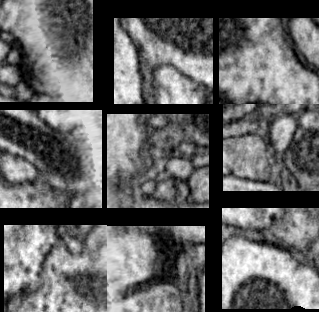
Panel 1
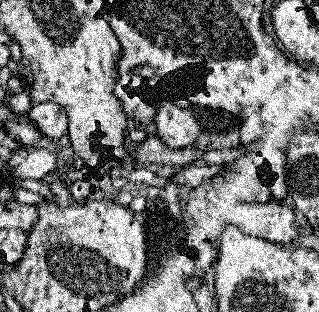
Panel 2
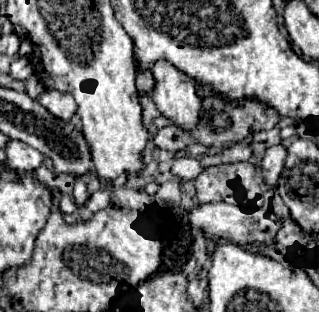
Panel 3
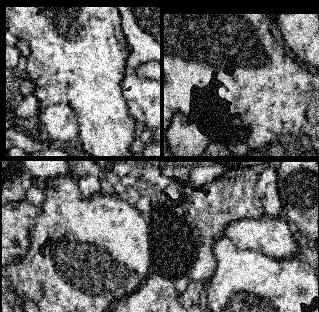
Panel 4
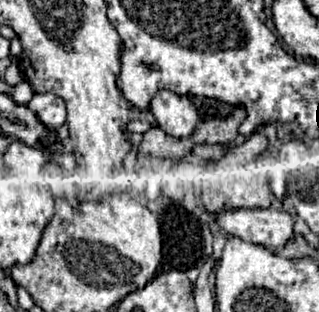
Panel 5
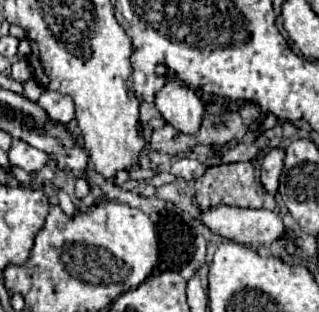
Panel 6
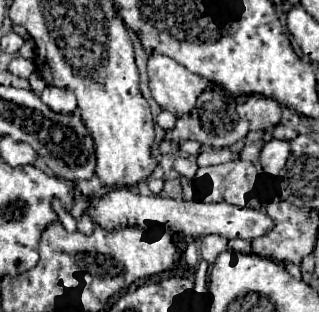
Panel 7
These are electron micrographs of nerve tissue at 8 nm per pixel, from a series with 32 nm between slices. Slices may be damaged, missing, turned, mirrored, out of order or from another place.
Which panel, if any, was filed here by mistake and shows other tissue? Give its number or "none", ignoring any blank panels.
none

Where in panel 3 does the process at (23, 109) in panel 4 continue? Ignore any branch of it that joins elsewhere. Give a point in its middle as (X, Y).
(33, 87)

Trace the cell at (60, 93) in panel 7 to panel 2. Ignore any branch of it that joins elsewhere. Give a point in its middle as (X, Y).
(49, 119)

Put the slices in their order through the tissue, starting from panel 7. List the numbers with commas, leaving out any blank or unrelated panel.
7, 1, 3, 6, 5, 2, 4

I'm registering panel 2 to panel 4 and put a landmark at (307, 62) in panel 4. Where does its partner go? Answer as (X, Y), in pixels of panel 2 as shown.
(297, 55)

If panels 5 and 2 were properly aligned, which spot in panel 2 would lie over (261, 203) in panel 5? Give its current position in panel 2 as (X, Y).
(259, 196)

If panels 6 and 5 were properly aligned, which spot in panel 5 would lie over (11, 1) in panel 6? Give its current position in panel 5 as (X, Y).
(4, 1)

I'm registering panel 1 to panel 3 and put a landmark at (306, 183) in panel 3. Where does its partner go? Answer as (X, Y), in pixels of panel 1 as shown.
(314, 156)

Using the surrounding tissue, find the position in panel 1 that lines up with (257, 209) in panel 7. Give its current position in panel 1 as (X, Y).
(265, 182)

